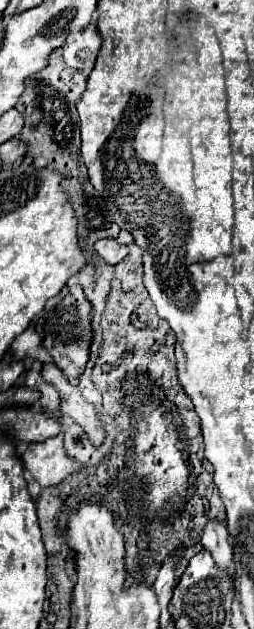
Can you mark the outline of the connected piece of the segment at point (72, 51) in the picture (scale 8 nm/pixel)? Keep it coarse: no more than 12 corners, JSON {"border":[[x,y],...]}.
{"border":[[95,24],[69,34],[63,60],[91,72],[101,36]]}

